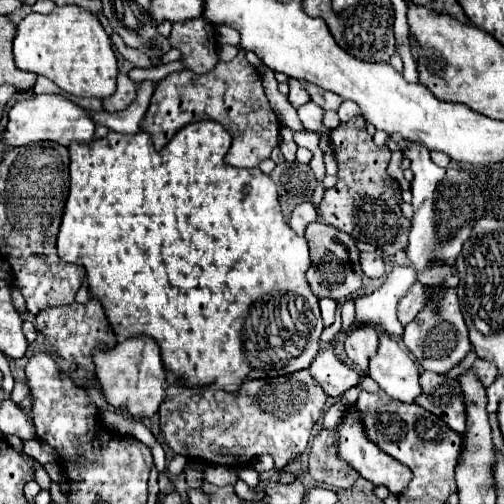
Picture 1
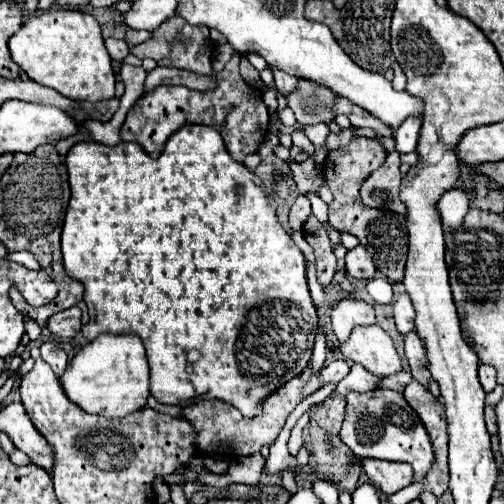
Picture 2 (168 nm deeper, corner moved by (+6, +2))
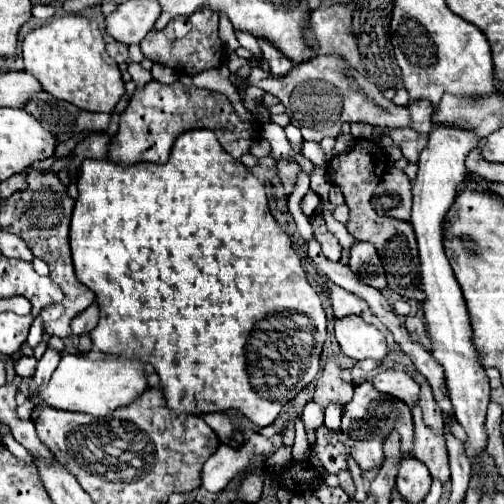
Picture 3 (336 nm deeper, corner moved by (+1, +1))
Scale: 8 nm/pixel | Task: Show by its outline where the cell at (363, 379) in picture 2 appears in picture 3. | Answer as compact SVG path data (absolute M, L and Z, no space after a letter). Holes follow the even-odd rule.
M394 369L380 371L374 377L374 387L386 395L404 401L408 407L414 407L420 397L418 383L406 371L394 371Z

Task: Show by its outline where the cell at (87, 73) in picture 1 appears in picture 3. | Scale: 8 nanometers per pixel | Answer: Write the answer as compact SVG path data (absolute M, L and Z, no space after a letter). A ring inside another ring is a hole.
M80 15L56 17L50 23L30 31L22 43L24 69L32 73L42 89L80 109L112 113L124 95L124 81L118 63L106 53L104 39L94 19Z

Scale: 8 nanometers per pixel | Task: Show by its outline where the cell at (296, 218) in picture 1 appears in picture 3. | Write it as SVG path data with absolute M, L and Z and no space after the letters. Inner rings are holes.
M310 189L304 197L302 197L302 203L300 203L300 207L302 207L302 213L306 215L306 217L312 217L312 213L314 213L314 209L318 207L318 203L320 203L320 197Z

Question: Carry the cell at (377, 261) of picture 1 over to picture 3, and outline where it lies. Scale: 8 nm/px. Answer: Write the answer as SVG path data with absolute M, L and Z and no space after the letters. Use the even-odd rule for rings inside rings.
M356 241L350 249L350 269L360 277L364 285L370 285L378 291L386 287L386 277L382 269L382 261L378 257L378 251L370 243Z

